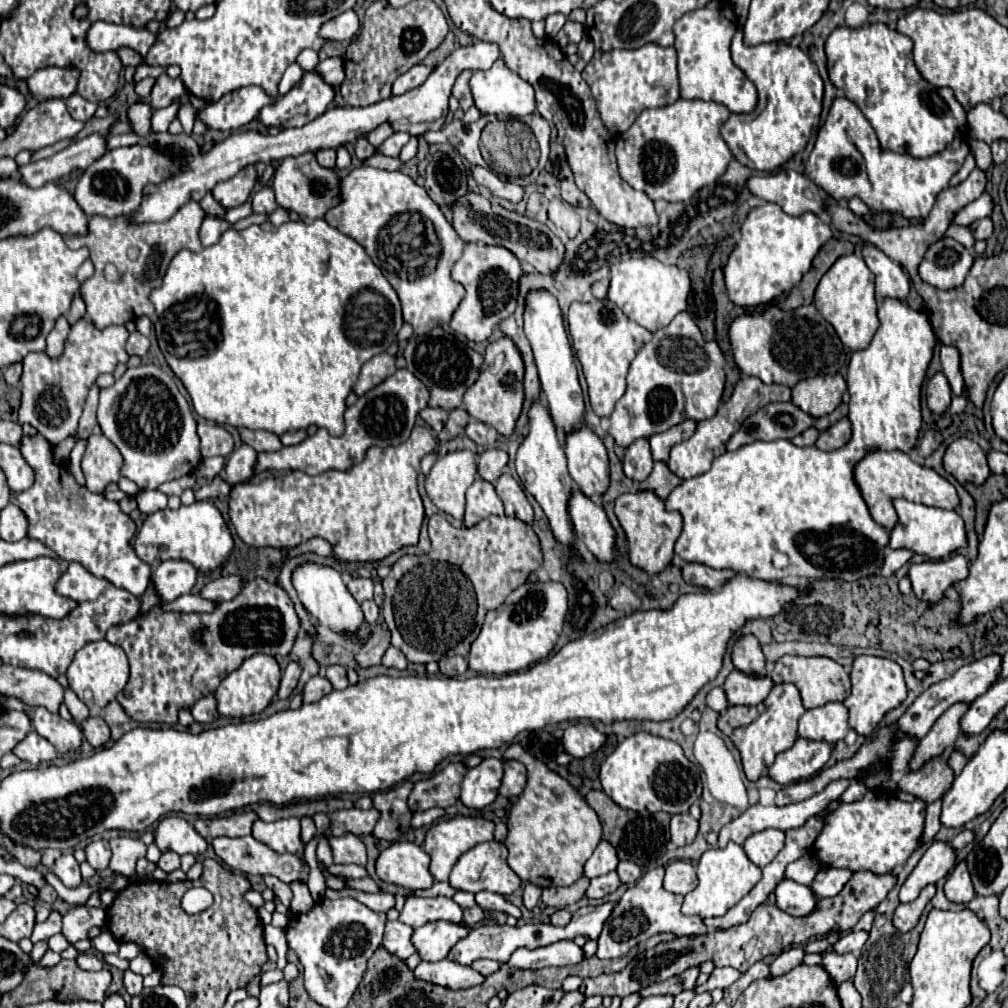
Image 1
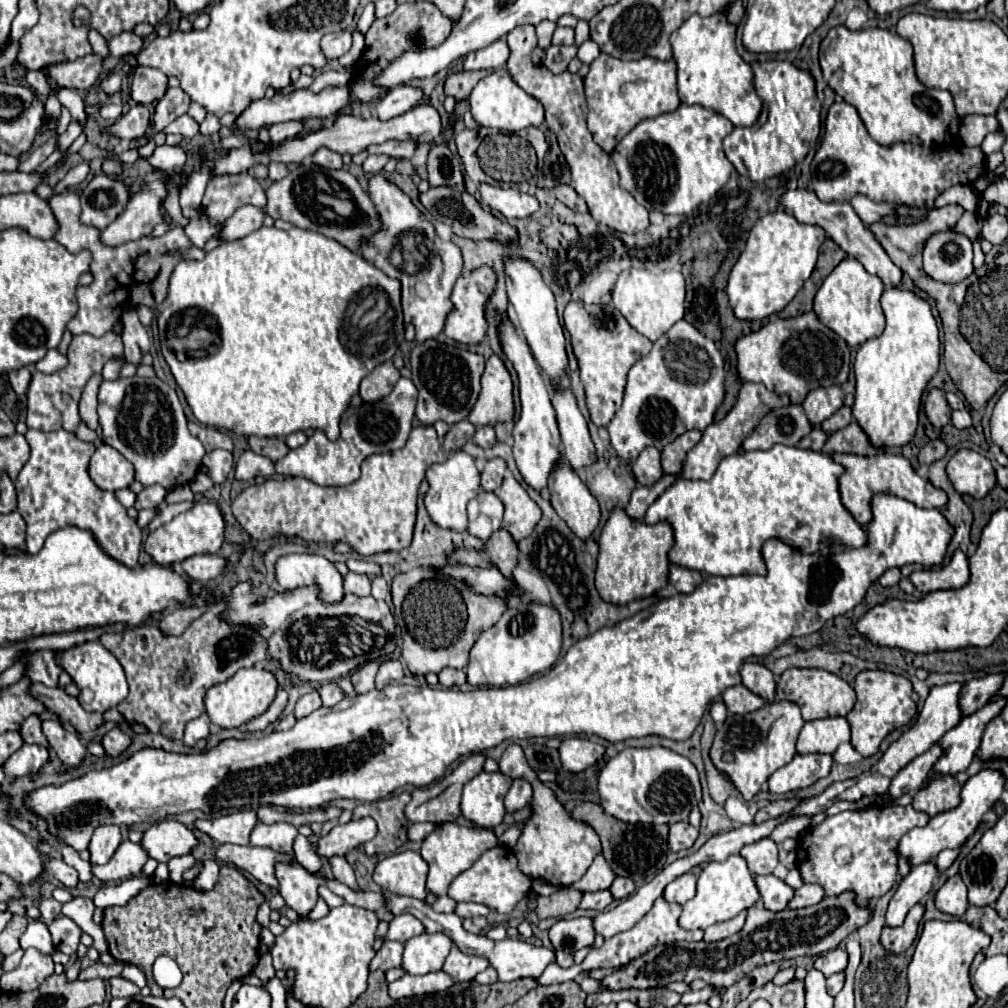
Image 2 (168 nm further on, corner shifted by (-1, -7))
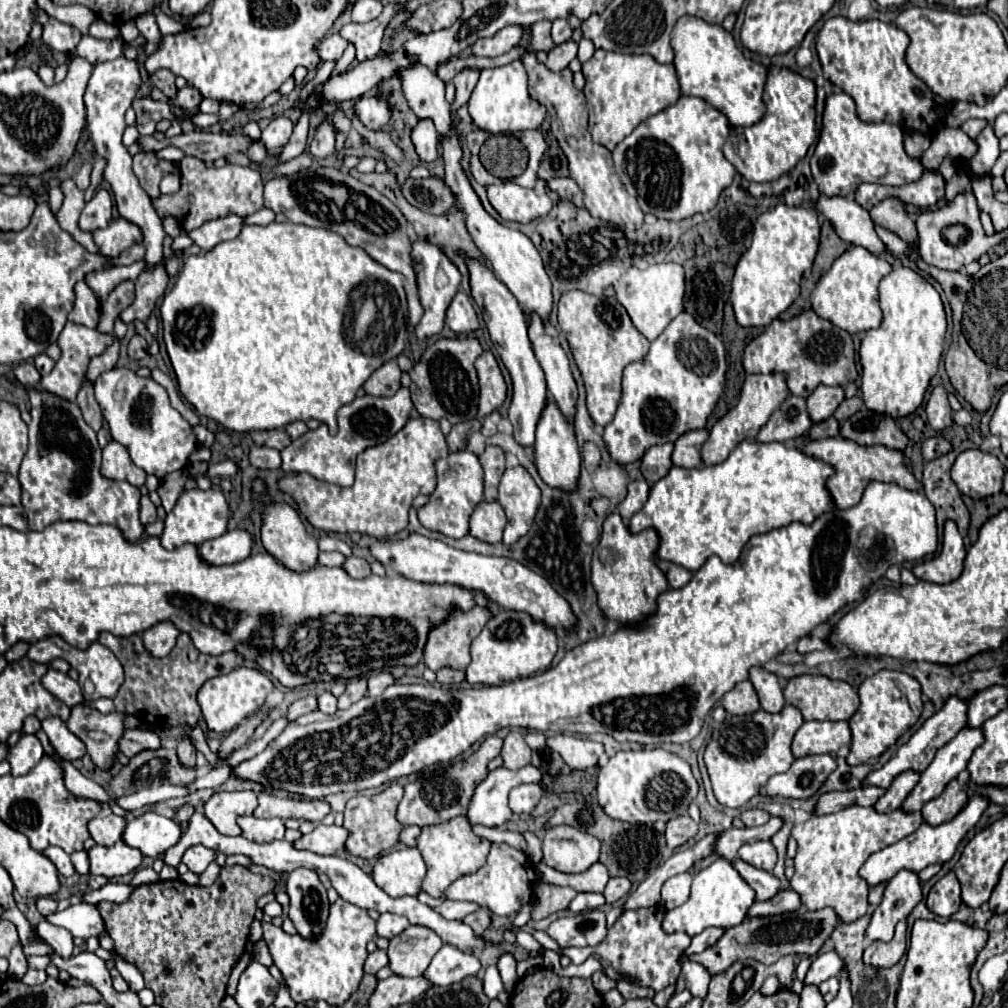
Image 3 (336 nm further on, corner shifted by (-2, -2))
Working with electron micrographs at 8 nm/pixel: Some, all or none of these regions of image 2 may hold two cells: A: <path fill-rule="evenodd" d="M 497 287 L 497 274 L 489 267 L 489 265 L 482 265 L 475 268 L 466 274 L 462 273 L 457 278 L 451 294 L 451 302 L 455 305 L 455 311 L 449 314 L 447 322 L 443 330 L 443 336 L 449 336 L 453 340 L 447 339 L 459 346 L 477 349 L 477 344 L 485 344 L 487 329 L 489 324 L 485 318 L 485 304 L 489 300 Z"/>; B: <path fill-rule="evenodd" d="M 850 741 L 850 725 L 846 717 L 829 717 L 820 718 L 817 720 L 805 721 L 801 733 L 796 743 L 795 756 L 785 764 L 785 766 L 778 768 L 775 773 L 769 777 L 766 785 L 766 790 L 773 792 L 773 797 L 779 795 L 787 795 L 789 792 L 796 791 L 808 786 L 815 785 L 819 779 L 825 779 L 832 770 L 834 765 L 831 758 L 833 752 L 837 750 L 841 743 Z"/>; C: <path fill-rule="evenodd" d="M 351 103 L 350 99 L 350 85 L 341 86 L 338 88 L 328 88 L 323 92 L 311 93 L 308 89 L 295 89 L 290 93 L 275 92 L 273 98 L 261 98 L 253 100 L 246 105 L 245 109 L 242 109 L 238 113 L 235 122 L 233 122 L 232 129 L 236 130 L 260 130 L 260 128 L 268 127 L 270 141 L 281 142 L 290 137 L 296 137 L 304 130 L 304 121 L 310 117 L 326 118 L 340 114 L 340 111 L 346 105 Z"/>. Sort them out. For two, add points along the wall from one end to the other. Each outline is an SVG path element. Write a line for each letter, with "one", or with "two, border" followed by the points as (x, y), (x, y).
A: one
B: two, border (797, 753), (815, 752), (828, 753), (830, 755)
C: two, border (304, 120), (289, 119), (267, 126)

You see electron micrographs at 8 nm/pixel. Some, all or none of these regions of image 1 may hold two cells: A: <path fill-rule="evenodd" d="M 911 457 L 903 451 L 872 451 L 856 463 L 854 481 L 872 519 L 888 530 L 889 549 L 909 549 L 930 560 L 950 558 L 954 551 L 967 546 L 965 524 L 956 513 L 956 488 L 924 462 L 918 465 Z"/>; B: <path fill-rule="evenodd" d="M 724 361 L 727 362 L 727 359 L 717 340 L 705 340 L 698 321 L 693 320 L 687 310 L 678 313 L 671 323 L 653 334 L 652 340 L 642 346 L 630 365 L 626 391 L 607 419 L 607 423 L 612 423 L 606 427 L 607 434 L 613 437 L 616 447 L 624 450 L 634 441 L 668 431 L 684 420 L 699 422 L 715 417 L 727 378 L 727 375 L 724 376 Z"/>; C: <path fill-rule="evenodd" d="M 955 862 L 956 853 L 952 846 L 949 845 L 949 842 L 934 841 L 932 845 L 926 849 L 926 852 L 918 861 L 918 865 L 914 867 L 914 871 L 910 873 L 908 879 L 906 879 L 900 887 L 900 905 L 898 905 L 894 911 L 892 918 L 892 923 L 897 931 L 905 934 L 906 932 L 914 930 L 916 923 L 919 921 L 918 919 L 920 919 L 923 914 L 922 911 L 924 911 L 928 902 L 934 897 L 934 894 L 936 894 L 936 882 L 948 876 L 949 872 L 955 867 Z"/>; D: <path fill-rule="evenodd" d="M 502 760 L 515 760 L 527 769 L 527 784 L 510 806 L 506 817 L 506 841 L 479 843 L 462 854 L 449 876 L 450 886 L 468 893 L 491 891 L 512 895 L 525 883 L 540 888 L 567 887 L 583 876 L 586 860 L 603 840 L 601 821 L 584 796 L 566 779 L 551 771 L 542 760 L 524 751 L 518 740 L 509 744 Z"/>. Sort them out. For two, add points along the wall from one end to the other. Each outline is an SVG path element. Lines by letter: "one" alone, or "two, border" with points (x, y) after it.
A: two, border (955, 510), (913, 502), (898, 497), (891, 502), (895, 509), (896, 521), (889, 530)
B: one
C: two, border (934, 884), (928, 884), (915, 899), (900, 904)
D: two, border (504, 842), (508, 851), (506, 862), (523, 883)

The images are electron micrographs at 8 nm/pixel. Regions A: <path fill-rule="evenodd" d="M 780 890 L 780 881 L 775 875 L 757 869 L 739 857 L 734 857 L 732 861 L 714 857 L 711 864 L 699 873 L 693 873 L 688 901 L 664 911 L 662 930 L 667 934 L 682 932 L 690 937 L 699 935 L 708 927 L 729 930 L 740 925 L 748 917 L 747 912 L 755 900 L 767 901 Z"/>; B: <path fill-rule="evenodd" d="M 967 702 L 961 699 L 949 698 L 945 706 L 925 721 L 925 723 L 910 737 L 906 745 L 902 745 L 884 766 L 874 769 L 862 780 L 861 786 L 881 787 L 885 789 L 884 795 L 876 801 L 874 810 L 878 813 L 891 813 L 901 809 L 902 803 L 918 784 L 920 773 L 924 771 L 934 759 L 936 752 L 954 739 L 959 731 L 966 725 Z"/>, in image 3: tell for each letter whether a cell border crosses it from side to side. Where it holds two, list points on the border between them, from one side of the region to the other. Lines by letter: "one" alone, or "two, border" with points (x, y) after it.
A: two, border (731, 861), (731, 866), (753, 891), (755, 899)
B: two, border (919, 773), (913, 770), (906, 770), (885, 789)

